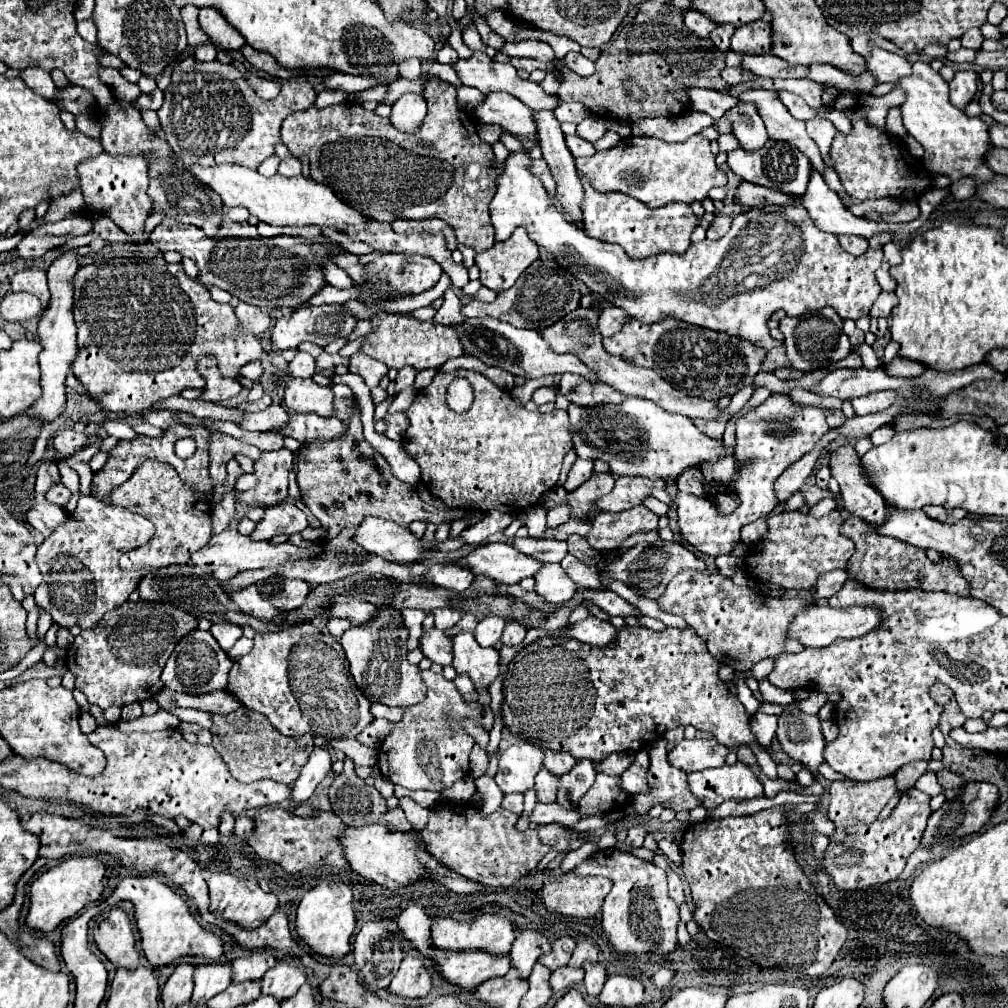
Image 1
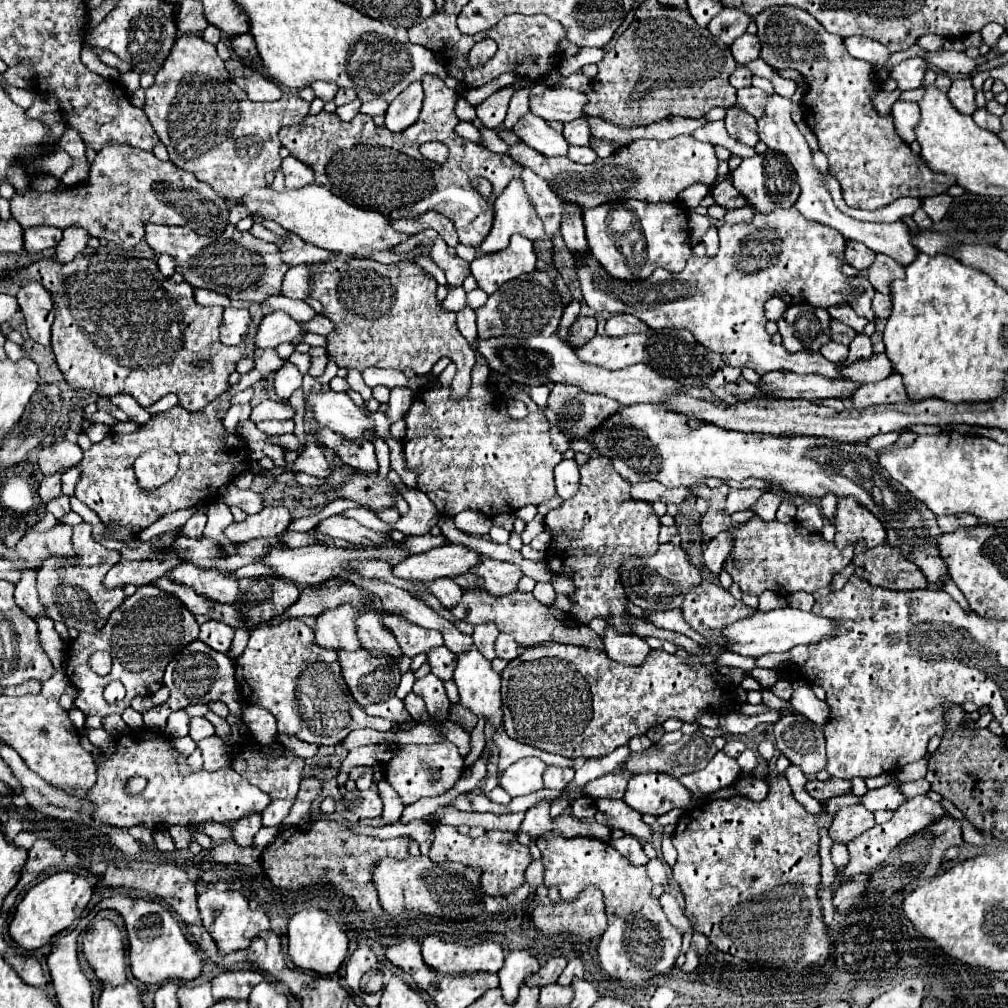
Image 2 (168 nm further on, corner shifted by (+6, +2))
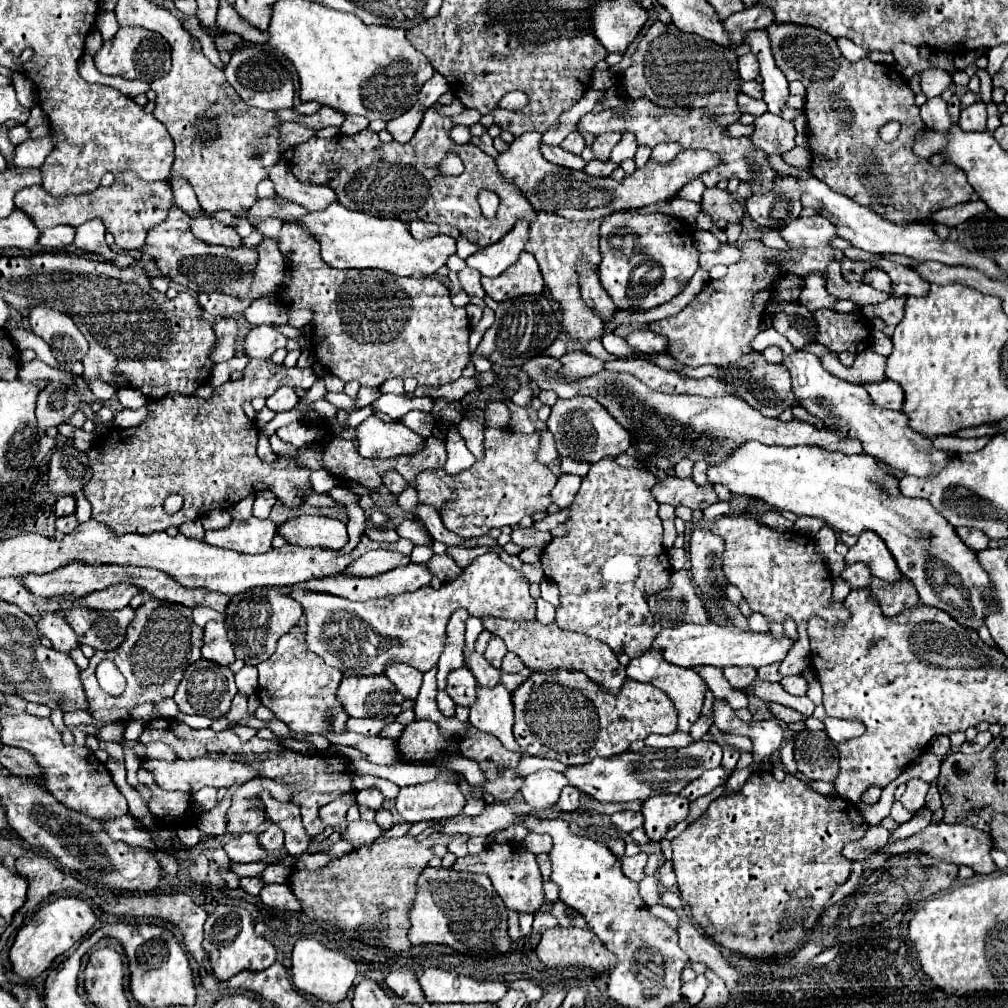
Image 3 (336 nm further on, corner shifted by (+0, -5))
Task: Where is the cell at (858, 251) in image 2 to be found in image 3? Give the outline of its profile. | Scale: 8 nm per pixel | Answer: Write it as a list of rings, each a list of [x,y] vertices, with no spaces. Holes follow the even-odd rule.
[[[872,268],[868,272],[864,272],[864,282],[870,284],[872,288],[876,290],[882,290],[882,292],[890,292],[890,278],[884,270],[880,268]]]

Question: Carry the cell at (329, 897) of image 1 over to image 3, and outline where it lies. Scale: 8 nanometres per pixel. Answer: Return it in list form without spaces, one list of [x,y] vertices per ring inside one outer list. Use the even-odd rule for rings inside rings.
[[[306,936],[294,944],[292,950],[292,980],[296,988],[304,994],[312,994],[324,1002],[340,1002],[346,998],[348,990],[356,978],[356,962],[346,958],[340,950],[326,948],[318,940],[308,940]]]

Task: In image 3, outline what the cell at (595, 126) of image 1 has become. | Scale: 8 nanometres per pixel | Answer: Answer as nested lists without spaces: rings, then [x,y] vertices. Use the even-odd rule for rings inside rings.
[[[570,132],[566,138],[564,138],[564,142],[560,144],[564,150],[568,150],[568,152],[574,152],[574,154],[580,154],[584,148],[586,148],[586,144],[584,144],[584,138],[582,138],[582,134],[580,132]]]

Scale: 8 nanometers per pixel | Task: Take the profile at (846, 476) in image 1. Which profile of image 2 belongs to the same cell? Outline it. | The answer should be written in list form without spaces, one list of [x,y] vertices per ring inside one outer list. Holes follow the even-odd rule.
[[[846,497],[846,501],[838,501],[836,529],[838,549],[856,545],[858,541],[864,541],[866,549],[874,549],[886,543],[886,531],[882,523],[868,509],[862,509],[852,497]]]

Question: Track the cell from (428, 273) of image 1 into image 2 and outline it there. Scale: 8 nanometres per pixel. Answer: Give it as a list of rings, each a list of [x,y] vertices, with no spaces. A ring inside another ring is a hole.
[[[334,255],[324,263],[312,265],[310,297],[318,299],[334,329],[326,335],[328,357],[344,369],[364,371],[368,367],[382,369],[414,369],[416,375],[428,375],[438,359],[448,357],[456,363],[458,373],[452,383],[454,397],[464,397],[470,389],[470,371],[476,353],[456,327],[456,313],[446,311],[436,297],[436,279],[418,263],[384,265],[372,259]],[[346,299],[364,299],[346,325]]]

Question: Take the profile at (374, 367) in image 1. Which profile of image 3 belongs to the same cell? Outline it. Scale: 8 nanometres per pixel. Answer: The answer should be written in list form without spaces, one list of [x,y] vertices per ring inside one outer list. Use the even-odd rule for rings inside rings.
[[[458,378],[458,380],[452,380],[448,384],[442,384],[438,388],[424,388],[424,386],[418,386],[412,394],[414,396],[428,396],[432,400],[460,400],[464,394],[476,390],[474,386],[474,380],[472,378]]]

